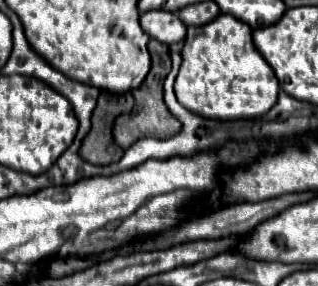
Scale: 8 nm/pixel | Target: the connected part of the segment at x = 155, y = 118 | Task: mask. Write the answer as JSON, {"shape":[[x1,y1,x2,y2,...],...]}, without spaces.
{"shape":[[157,39,149,41,149,55,151,55,151,71,147,73,145,81,141,83,141,87,137,87,133,91,135,97,135,107,131,113,123,113,115,119,113,125,113,137,115,143,123,149,129,149,137,139,141,137,157,137,157,139,165,139,165,137,173,137,179,129,181,123,167,111,167,105,163,103,163,79,167,77,167,73,171,71,171,57,169,57,169,49,167,45,159,43]]}

